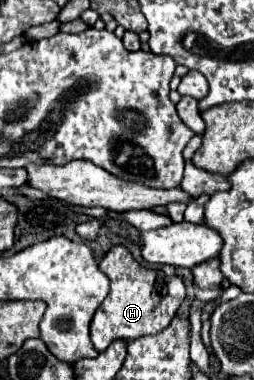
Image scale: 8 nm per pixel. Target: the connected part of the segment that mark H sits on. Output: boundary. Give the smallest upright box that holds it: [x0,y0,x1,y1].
[90,244,186,352]

